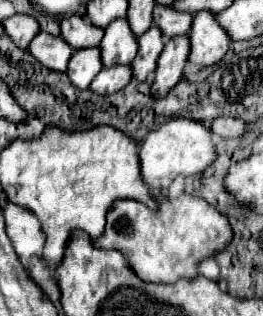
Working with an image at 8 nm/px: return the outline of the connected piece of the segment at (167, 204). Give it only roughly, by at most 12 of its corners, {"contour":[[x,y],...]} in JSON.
{"contour":[[192,194],[118,200],[96,248],[144,282],[198,276],[230,240]]}

